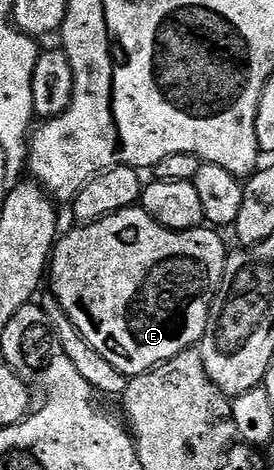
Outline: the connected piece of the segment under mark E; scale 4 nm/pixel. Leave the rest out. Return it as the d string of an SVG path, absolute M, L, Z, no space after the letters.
M140 206L124 208L115 214L104 216L94 224L73 226L66 236L64 233L53 245L51 263L47 269L48 283L53 283L51 295L57 299L59 306L67 314L67 318L71 318L71 322L79 330L79 334L83 334L85 341L91 346L95 346L95 350L99 350L99 354L103 354L103 358L107 358L107 362L111 362L111 366L115 366L115 370L119 370L124 376L130 378L149 372L155 366L175 359L180 352L185 352L189 348L197 348L200 345L203 334L207 330L213 297L216 296L217 288L221 285L225 269L227 247L225 248L225 244L217 232L220 231L209 226L192 228L186 232L172 232L169 228L164 228L159 222L151 219L144 208Z

